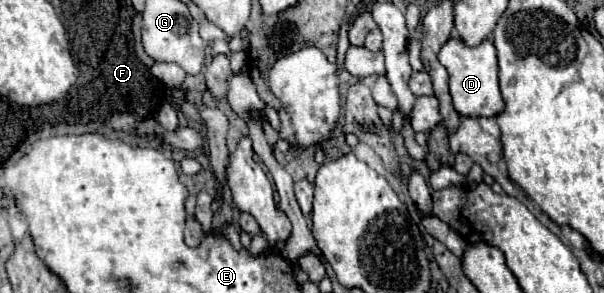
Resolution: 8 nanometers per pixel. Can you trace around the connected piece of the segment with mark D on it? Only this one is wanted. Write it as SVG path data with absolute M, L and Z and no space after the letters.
M451 38L439 52L439 62L449 72L449 90L453 106L461 116L467 118L489 118L497 116L503 110L503 98L497 82L497 54L493 42L485 40L475 48L461 44L461 40Z

